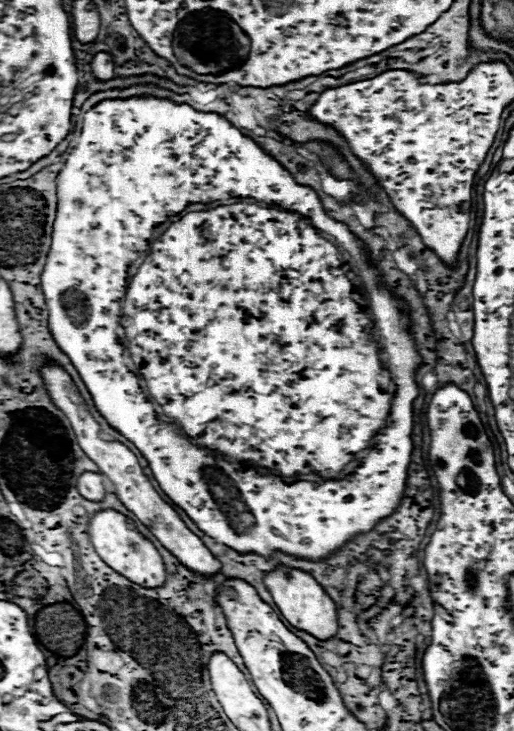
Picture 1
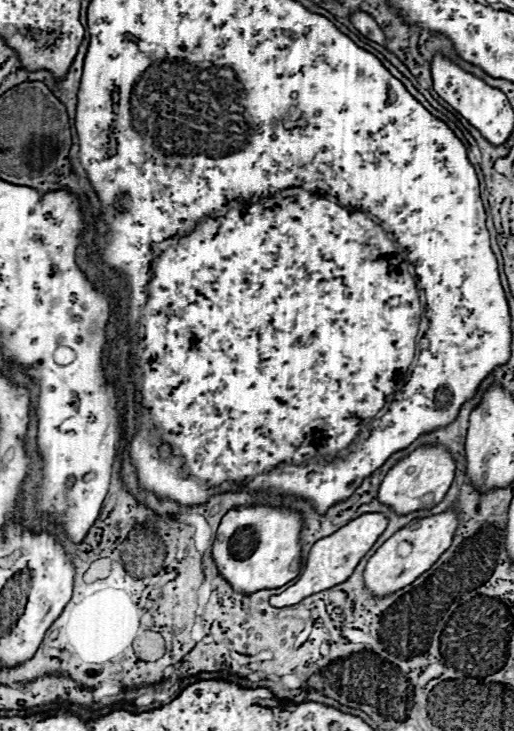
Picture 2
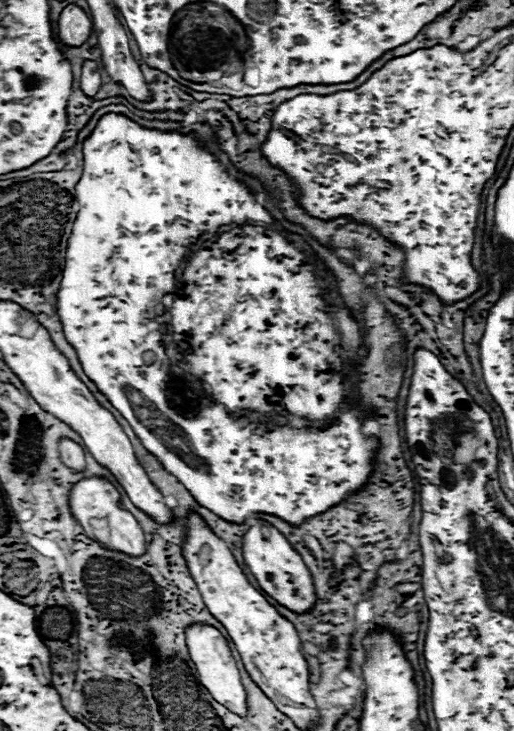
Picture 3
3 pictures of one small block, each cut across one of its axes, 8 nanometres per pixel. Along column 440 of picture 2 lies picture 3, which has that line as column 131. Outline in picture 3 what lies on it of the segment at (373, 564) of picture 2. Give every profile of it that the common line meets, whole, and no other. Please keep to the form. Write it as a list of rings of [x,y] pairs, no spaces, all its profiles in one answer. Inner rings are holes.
[[[92,476],[76,482],[70,490],[70,512],[80,522],[84,532],[90,538],[96,538],[102,546],[108,546],[110,550],[124,550],[124,554],[144,554],[144,532],[138,526],[136,518],[122,508],[120,492],[106,478]]]

